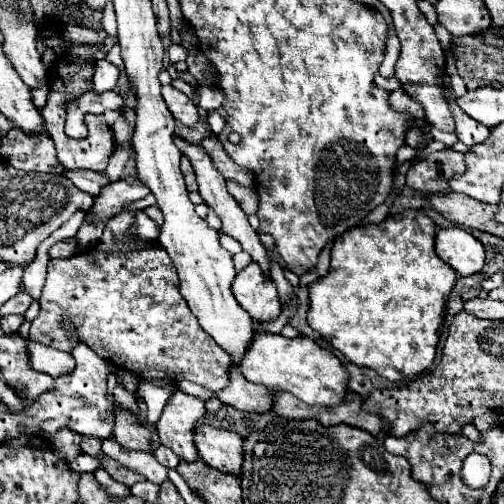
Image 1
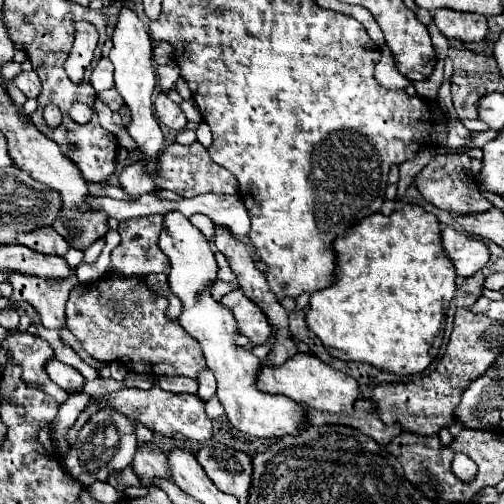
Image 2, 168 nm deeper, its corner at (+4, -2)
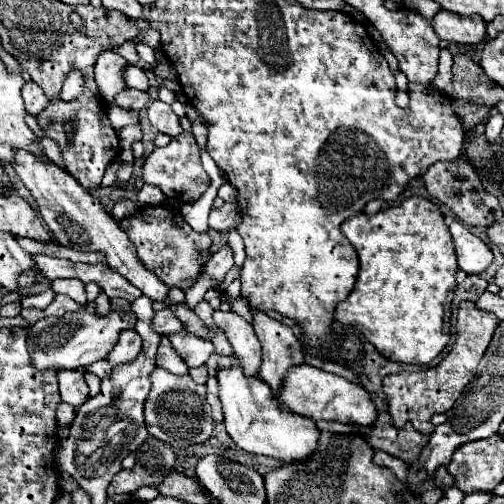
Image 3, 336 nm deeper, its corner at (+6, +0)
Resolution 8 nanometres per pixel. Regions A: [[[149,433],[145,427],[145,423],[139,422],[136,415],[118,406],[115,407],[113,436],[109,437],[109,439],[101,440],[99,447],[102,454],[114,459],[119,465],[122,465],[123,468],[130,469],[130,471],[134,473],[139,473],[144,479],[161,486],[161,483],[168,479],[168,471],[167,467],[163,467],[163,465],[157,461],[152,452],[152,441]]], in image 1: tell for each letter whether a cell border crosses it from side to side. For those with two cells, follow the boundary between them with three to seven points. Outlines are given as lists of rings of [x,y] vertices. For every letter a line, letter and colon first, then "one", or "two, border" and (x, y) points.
A: two, border (112, 437), (127, 448), (151, 452)

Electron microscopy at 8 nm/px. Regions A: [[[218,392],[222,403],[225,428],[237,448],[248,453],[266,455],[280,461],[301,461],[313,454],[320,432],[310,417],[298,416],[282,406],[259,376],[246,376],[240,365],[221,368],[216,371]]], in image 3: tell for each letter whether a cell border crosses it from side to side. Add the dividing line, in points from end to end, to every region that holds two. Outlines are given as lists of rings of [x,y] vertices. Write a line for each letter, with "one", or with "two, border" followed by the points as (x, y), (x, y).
A: one

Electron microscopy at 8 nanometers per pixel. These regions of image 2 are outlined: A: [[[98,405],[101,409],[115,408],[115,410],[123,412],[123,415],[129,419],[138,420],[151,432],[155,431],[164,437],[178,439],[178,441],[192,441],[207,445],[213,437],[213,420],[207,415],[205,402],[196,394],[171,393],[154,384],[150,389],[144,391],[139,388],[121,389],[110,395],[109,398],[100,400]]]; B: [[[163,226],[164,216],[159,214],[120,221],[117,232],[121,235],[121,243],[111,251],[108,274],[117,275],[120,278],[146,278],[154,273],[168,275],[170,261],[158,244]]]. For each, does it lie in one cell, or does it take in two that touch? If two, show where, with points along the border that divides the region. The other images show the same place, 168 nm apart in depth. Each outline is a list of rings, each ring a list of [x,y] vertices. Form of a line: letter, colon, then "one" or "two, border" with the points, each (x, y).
A: one
B: one

